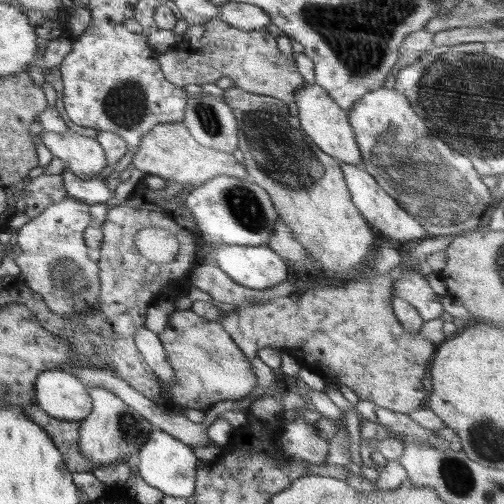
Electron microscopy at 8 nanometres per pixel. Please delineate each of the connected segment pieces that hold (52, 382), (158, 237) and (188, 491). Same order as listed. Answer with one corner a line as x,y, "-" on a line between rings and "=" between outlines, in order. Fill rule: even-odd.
47,370
36,379
34,403
50,416
82,422
93,409
87,389
68,371
=
159,227
143,229
133,238
138,252
150,262
172,262
179,251
177,236
=
154,427
146,444
138,452
138,474
149,486
157,488
165,496
188,498
194,495
197,468
200,466
193,446
188,446
172,437
168,432

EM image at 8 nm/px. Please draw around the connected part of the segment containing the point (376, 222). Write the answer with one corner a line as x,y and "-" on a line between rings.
345,162
341,163
341,169
343,170
352,202
362,213
366,222
376,230
382,239
388,237
400,241
400,243
408,243
418,242
430,236
426,232
427,230
423,226
420,226
420,223
416,222
416,219
412,218
412,215
408,214
396,202
395,198
392,198
385,190
380,188
380,185
372,178
372,175
368,174
368,171
361,166
354,166

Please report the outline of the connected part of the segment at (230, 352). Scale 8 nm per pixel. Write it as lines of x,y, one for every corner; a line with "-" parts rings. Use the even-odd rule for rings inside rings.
190,309
174,310
168,317
164,330
157,335
174,371
174,378
169,382
169,385
164,384
164,390
170,394
171,401
177,410
196,408
196,410
207,412
216,402
240,400
249,396
257,386
257,378
253,373
251,361
246,358
232,337
220,326
219,321
208,320

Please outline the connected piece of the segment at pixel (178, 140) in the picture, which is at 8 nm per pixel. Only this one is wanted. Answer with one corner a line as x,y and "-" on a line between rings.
183,121
158,124
147,132
141,138
131,164
144,174
170,179
192,188
219,174
227,174
245,181
250,180
244,163
235,159
232,153
208,148
196,142

